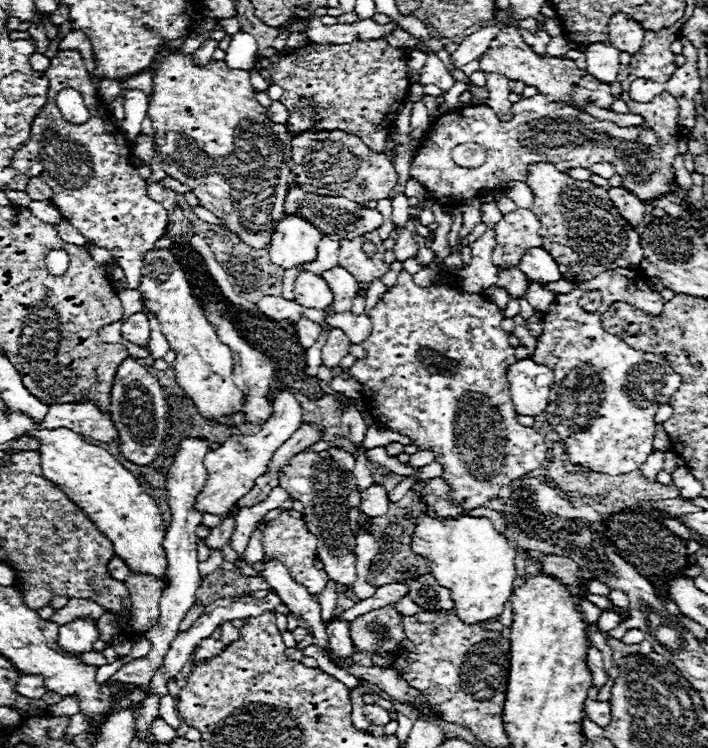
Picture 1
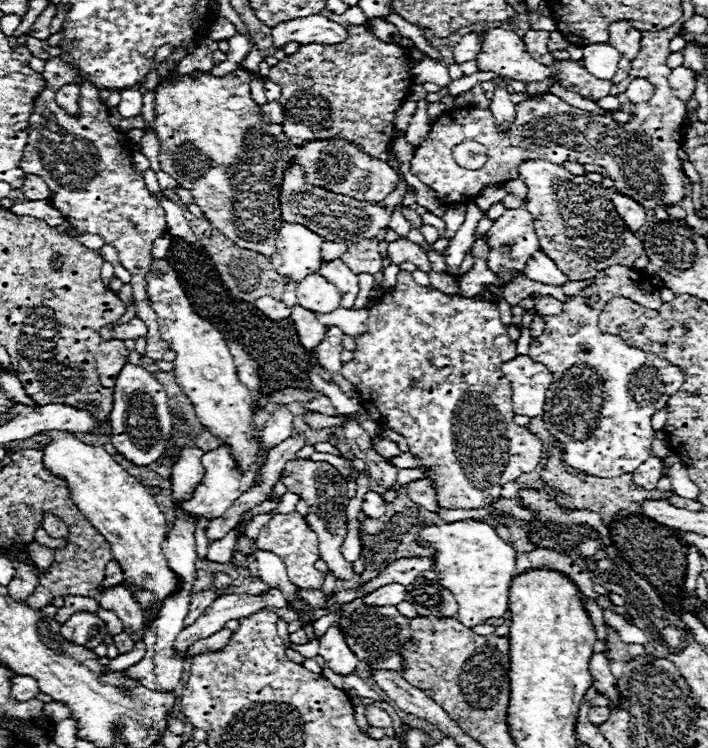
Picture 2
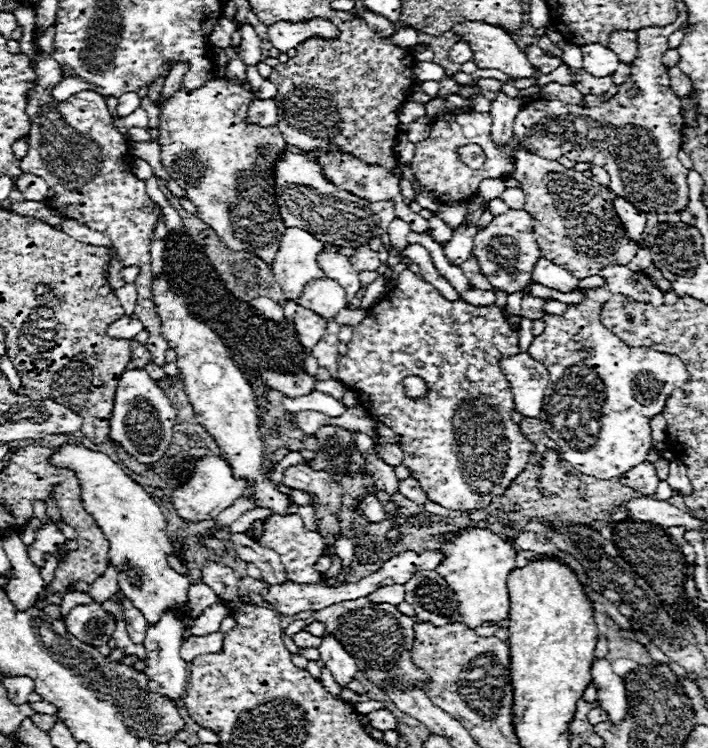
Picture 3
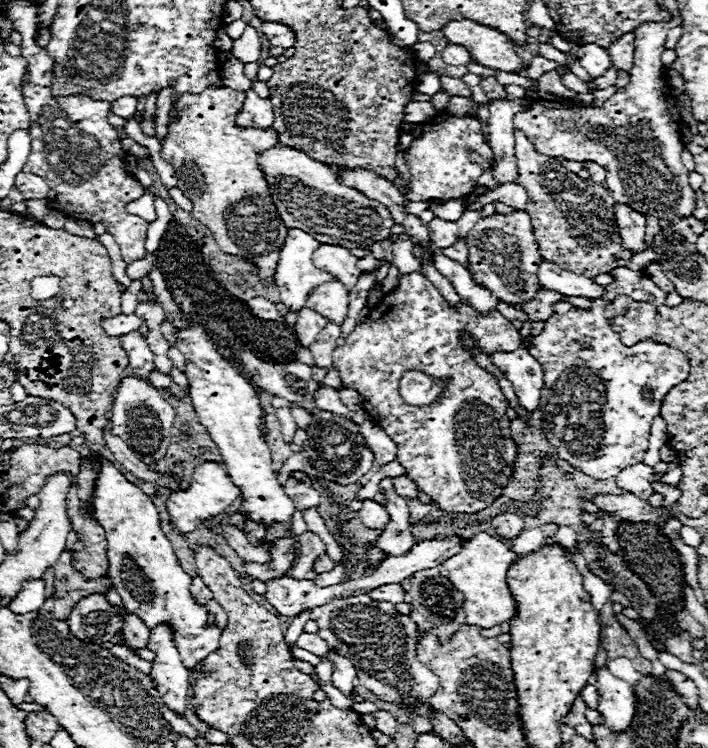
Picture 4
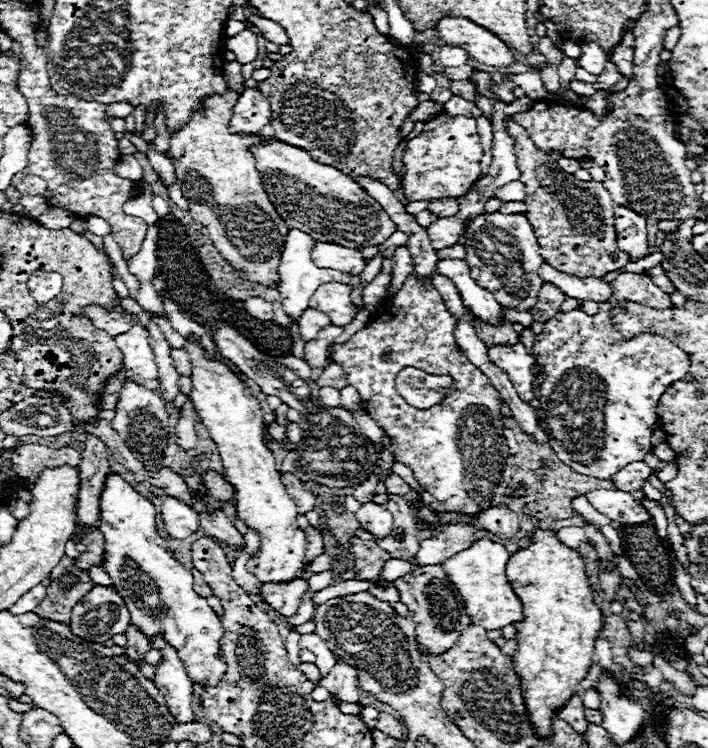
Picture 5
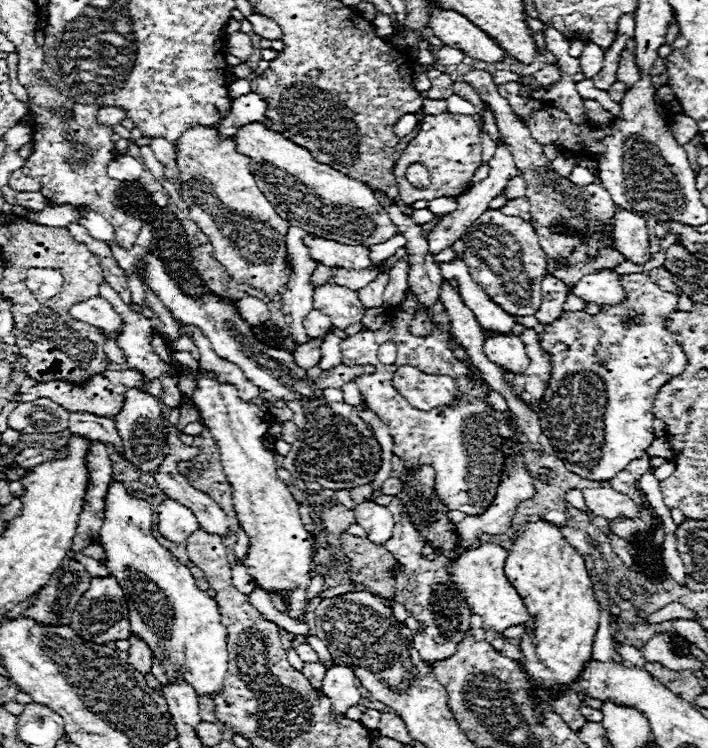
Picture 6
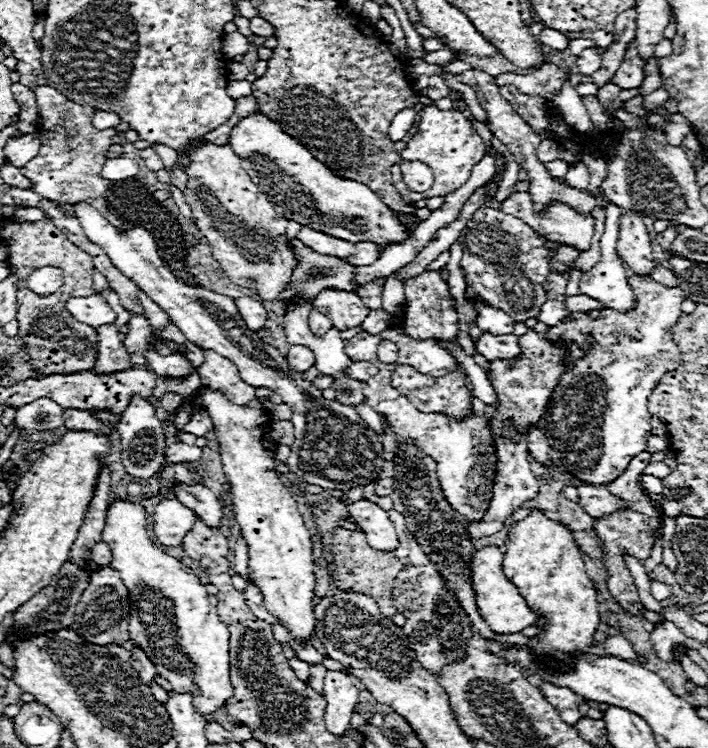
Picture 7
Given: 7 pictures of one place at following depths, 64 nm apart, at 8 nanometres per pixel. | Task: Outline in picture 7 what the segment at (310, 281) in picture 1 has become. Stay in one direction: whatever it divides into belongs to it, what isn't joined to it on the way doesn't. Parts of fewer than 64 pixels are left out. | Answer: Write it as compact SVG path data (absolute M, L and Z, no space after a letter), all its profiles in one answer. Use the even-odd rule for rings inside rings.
M332 288L322 290L312 306L324 312L332 320L334 328L338 330L350 330L360 326L370 312L370 308L364 306L360 296L344 290L332 290Z

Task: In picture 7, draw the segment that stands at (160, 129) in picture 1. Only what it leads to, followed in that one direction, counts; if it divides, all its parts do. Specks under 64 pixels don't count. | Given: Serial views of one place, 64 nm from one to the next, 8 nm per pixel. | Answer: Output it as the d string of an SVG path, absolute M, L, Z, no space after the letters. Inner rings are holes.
M198 140L190 148L190 164L186 168L188 186L184 190L184 196L192 208L192 216L194 222L198 224L198 230L208 238L212 246L212 256L220 262L226 276L242 288L252 288L256 294L260 294L262 300L274 300L284 290L284 284L290 282L296 266L292 248L288 248L288 236L286 236L288 220L276 214L272 202L268 202L264 194L260 194L256 184L242 170L240 162L242 162L240 156L236 156L228 144L214 146L210 142Z

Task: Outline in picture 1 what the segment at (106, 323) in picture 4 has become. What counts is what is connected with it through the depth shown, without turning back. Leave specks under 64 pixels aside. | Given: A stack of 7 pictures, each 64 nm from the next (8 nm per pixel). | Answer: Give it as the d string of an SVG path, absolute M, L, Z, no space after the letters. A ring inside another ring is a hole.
M138 312L138 314L132 314L124 324L122 324L122 330L120 330L122 338L138 344L138 346L146 346L148 338L150 338L150 326L148 326L148 318L146 314Z

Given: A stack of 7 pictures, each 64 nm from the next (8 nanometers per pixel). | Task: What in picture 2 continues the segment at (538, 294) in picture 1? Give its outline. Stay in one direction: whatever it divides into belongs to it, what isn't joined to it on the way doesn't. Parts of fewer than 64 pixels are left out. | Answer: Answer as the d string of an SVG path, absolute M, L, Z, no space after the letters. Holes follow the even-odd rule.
M534 296L536 298L536 310L540 316L558 316L562 314L562 302L554 300L552 296Z

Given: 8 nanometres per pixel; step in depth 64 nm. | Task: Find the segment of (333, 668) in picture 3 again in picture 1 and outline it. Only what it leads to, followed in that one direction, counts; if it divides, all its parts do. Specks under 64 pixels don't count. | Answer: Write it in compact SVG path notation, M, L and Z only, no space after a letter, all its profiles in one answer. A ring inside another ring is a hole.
M331 621L326 626L326 632L330 636L328 646L330 646L330 654L328 658L338 666L338 660L352 660L354 656L354 646L350 640L350 630L346 621Z

